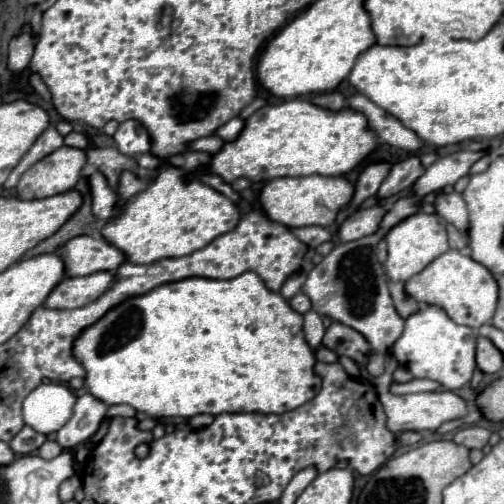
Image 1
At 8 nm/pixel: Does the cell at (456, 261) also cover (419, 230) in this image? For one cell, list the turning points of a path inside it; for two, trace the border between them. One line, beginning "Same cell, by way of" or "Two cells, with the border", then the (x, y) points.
Two cells, with the border (405, 282), (423, 271), (423, 269), (426, 269), (427, 265), (430, 265), (437, 257), (440, 257), (447, 251)

